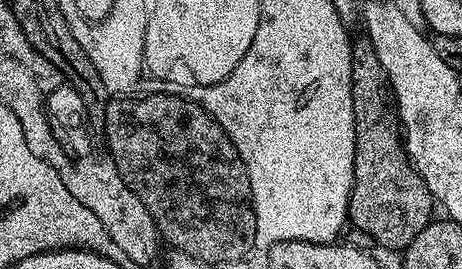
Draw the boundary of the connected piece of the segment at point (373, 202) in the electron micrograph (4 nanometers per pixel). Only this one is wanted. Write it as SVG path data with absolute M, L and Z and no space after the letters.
M365 35L356 36L351 46L351 86L355 162L347 219L377 244L403 251L433 220L431 209L434 210L436 204L429 187L425 187L425 179L417 175L407 157L391 84L377 59L377 51L373 51L373 43Z

